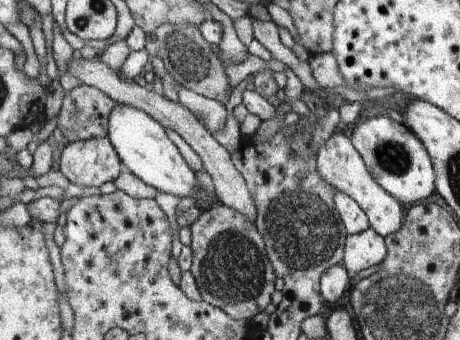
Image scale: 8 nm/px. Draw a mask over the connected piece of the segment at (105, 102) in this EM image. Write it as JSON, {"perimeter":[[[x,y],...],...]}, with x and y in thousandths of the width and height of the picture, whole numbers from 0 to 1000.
{"perimeter":[[[178,247],[143,276],[126,371],[137,418],[226,406],[235,394],[235,344],[257,303],[217,262]]]}

